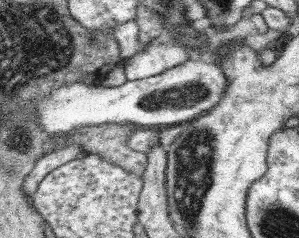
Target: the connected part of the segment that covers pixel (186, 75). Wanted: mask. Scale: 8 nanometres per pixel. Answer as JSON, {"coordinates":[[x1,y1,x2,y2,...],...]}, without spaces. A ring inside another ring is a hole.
{"coordinates":[[191,60,184,66,166,71,163,75,126,81,120,87,103,87,95,82,88,85,76,82,54,90,53,97,39,101,42,131,52,138,65,137,78,127,104,123,132,123,140,128,161,128,181,125,210,111,224,99,228,77,218,64]]}

